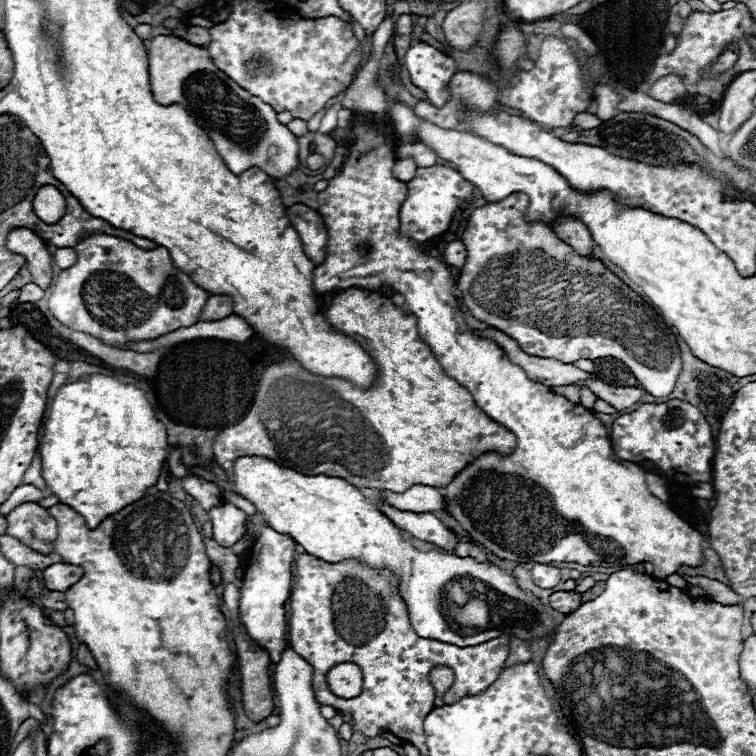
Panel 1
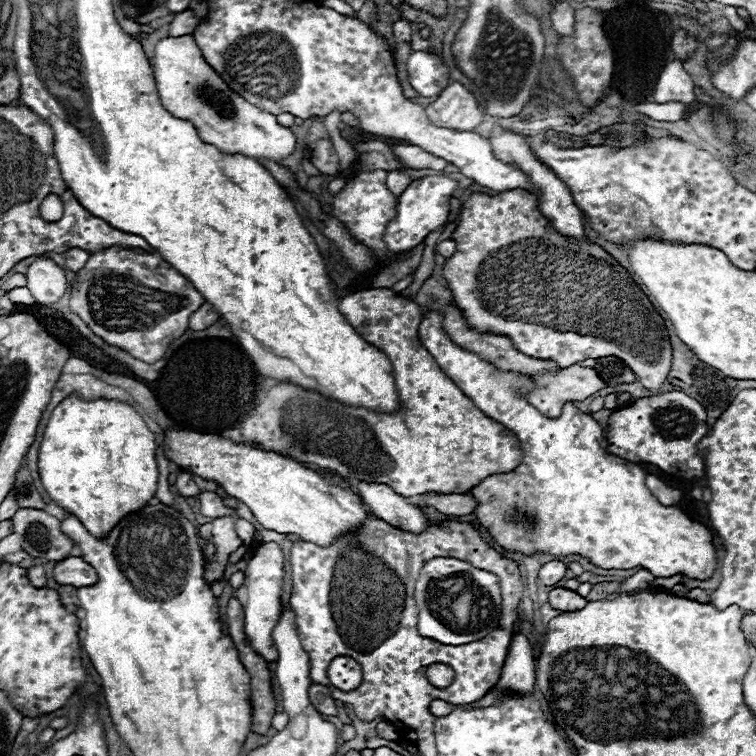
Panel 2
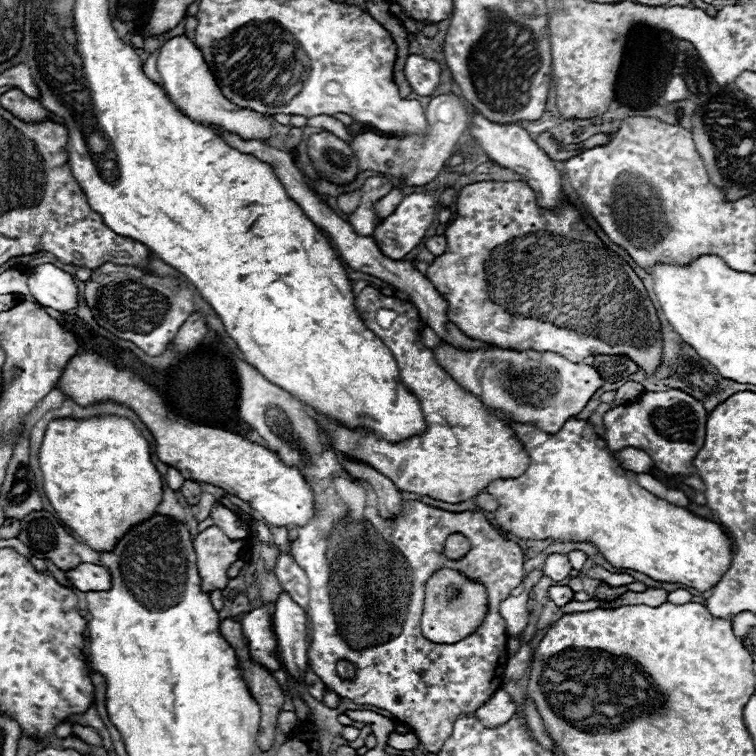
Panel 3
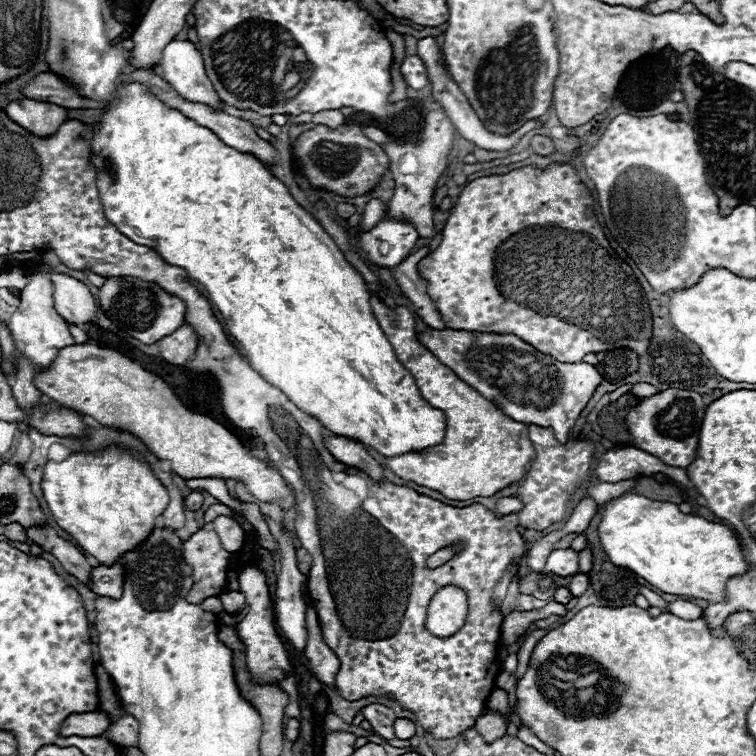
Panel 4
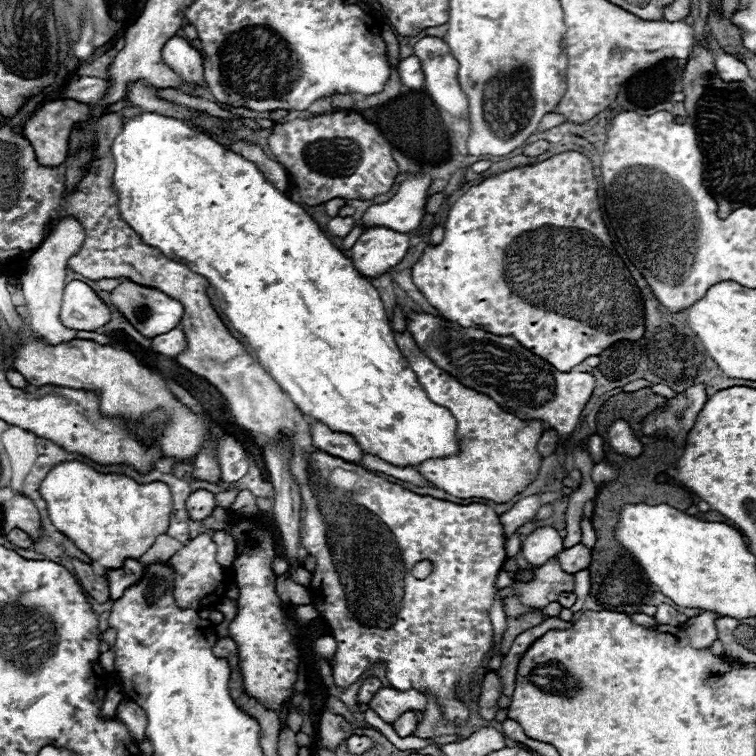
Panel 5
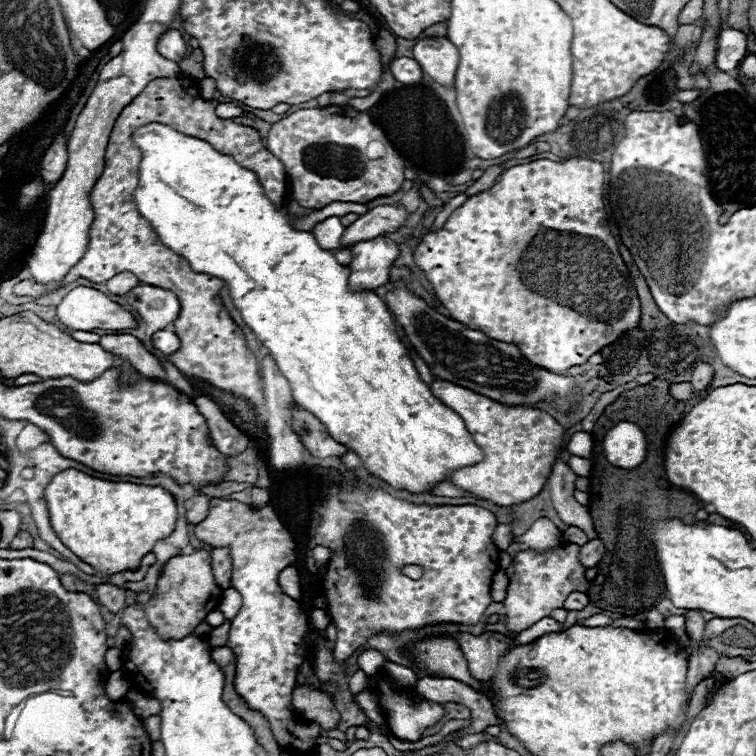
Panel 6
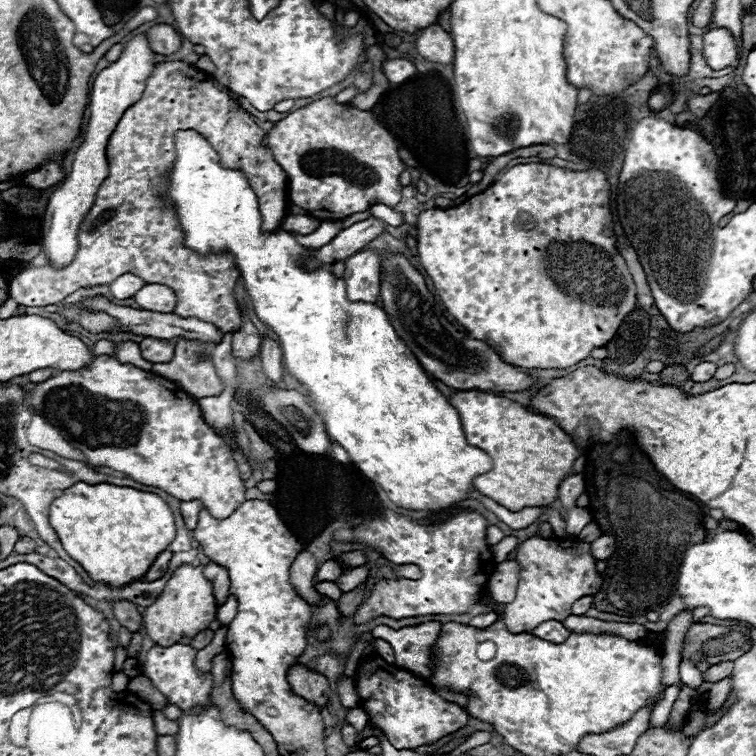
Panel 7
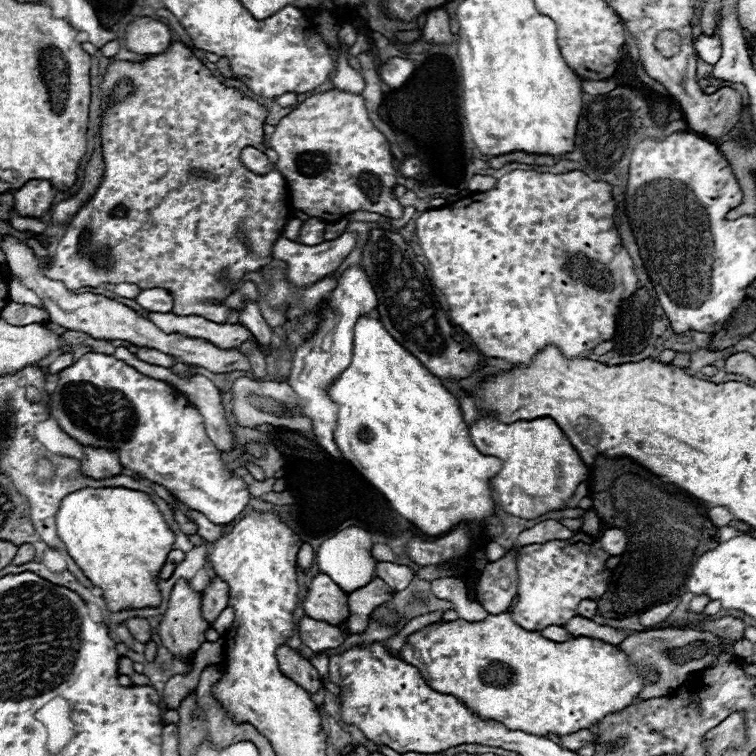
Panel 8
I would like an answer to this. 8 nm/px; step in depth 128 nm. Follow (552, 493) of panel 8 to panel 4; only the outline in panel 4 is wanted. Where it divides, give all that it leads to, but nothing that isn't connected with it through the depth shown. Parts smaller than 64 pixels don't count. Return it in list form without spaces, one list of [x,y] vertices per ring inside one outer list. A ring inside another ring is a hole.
[[[372,298],[372,310],[382,332],[394,346],[398,360],[416,378],[422,398],[446,414],[446,440],[440,446],[386,458],[386,466],[390,466],[400,478],[414,480],[416,484],[432,488],[450,500],[494,496],[498,490],[522,480],[536,458],[532,442],[528,440],[528,424],[512,420],[490,400],[484,400],[484,396],[474,388],[468,388],[468,384],[464,384],[450,368],[444,368],[444,364],[440,364],[436,356],[418,342],[416,322],[412,322],[412,312],[408,308],[398,306],[396,310],[390,310],[378,298]]]

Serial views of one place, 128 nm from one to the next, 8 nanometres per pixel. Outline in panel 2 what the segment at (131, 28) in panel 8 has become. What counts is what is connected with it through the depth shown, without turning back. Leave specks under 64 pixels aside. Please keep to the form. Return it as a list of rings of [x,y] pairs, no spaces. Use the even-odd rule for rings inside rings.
[[[192,34],[158,40],[154,48],[154,80],[162,106],[170,110],[174,116],[190,120],[196,126],[200,138],[208,144],[214,144],[220,152],[244,154],[250,158],[264,156],[274,162],[280,162],[296,148],[296,136],[290,128],[280,126],[274,114],[262,112],[236,92],[228,90],[222,78],[202,58],[202,52],[196,46]],[[204,82],[208,84],[206,102],[202,102],[202,98],[198,98],[194,92],[194,86]]]

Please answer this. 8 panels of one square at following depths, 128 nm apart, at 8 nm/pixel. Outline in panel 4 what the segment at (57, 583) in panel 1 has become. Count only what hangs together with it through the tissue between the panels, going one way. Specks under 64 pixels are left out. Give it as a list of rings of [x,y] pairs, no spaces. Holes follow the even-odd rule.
[[[122,564],[98,566],[98,568],[92,570],[90,590],[96,592],[98,596],[120,598],[122,596],[122,586],[124,586],[124,566]]]

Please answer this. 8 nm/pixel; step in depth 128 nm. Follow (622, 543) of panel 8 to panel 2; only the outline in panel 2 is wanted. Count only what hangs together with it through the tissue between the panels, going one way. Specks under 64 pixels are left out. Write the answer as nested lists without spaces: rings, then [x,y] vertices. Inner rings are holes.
[[[550,560],[550,562],[542,564],[542,568],[540,568],[540,572],[538,572],[538,578],[540,578],[546,586],[552,586],[552,584],[560,582],[560,580],[566,576],[566,570],[568,570],[568,566],[566,566],[564,562],[560,562],[560,560]]]

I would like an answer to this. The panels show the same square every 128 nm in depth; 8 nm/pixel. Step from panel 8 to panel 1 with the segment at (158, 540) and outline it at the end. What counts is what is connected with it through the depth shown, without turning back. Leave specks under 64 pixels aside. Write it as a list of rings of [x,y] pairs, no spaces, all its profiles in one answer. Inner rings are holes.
[[[92,374],[62,386],[56,392],[47,415],[42,442],[38,446],[42,458],[42,478],[62,504],[70,506],[86,520],[90,530],[94,530],[104,518],[140,500],[140,496],[144,496],[144,492],[158,482],[168,454],[166,428],[154,418],[150,402],[136,386],[122,384],[110,376]]]

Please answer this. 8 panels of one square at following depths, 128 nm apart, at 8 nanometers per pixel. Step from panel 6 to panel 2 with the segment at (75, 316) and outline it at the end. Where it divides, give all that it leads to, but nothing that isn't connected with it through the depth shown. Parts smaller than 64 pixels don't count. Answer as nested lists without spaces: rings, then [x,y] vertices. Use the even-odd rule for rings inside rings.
[[[42,256],[30,264],[26,278],[28,278],[28,290],[32,292],[38,304],[54,304],[68,290],[64,268]]]

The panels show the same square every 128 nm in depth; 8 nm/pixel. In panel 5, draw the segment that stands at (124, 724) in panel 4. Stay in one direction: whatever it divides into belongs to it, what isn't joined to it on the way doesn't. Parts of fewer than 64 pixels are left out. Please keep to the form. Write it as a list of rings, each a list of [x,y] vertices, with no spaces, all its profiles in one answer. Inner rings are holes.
[[[124,698],[116,710],[116,716],[128,726],[130,734],[136,738],[136,740],[142,740],[144,734],[146,734],[146,724],[148,724],[148,718],[146,718],[146,712],[138,706],[138,704],[132,704],[132,700]]]

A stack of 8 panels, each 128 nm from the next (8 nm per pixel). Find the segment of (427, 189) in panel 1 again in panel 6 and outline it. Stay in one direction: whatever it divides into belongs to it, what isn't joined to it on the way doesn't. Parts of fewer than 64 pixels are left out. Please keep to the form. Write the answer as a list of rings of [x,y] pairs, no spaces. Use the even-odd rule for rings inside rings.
[[[386,236],[358,242],[356,246],[352,246],[350,288],[354,292],[362,292],[384,286],[390,280],[390,266],[396,258],[398,246]]]

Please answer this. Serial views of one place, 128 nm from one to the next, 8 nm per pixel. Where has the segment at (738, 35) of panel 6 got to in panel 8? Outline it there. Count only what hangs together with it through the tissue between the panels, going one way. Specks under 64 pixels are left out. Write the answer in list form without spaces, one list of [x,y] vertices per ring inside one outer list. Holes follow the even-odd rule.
[[[700,34],[700,36],[694,38],[694,50],[696,50],[700,60],[704,60],[704,62],[714,66],[720,60],[722,44],[720,44],[718,36],[704,36],[704,34]]]

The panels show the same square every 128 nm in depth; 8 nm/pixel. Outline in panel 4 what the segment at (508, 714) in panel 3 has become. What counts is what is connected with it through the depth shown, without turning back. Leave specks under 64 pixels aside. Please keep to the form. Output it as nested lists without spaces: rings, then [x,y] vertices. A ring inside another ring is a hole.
[[[486,714],[476,720],[476,730],[484,738],[484,742],[490,744],[492,740],[498,740],[506,734],[506,720],[500,714]]]

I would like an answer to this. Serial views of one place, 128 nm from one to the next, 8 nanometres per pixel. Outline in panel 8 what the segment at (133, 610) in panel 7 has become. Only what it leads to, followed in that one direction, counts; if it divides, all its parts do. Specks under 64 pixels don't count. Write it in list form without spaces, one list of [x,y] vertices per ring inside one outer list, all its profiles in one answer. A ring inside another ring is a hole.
[[[130,618],[126,626],[128,626],[130,634],[132,634],[138,642],[142,642],[142,644],[150,642],[150,638],[152,638],[152,628],[150,628],[150,624],[148,624],[146,620],[142,620],[142,618]]]

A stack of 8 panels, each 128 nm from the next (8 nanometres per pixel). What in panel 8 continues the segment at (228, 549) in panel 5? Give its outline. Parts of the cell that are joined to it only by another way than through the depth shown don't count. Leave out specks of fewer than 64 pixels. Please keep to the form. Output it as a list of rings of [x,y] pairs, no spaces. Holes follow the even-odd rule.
[[[214,578],[202,600],[202,616],[212,626],[212,622],[220,616],[224,608],[228,608],[228,584],[220,578]]]

